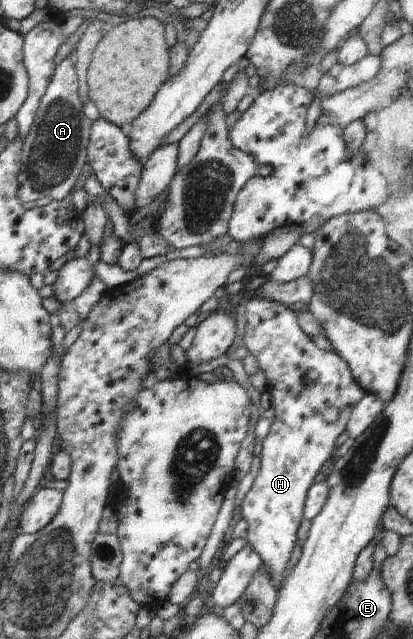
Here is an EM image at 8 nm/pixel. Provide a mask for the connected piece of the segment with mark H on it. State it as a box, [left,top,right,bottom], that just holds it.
[239,288,366,584]

